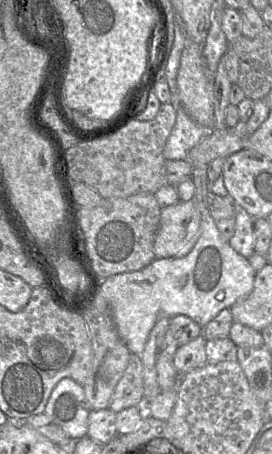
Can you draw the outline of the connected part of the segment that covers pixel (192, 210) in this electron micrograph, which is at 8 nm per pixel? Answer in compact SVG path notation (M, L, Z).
M193 199L162 208L154 241L155 259L186 256L199 238L200 221Z

